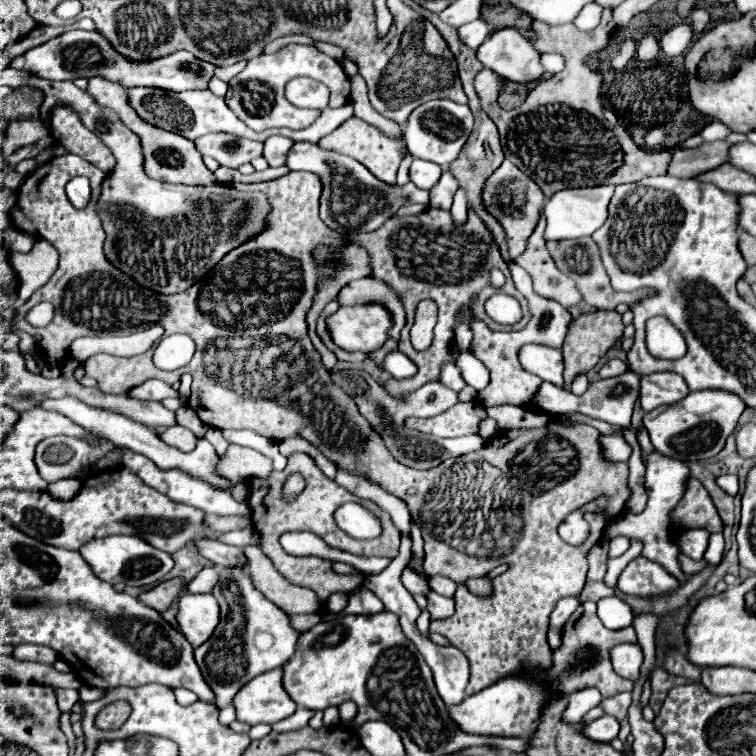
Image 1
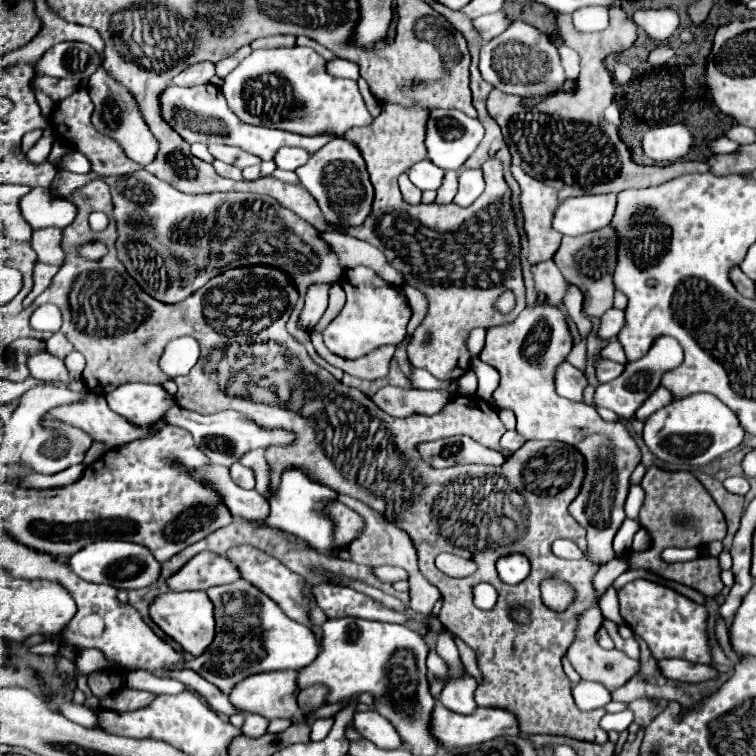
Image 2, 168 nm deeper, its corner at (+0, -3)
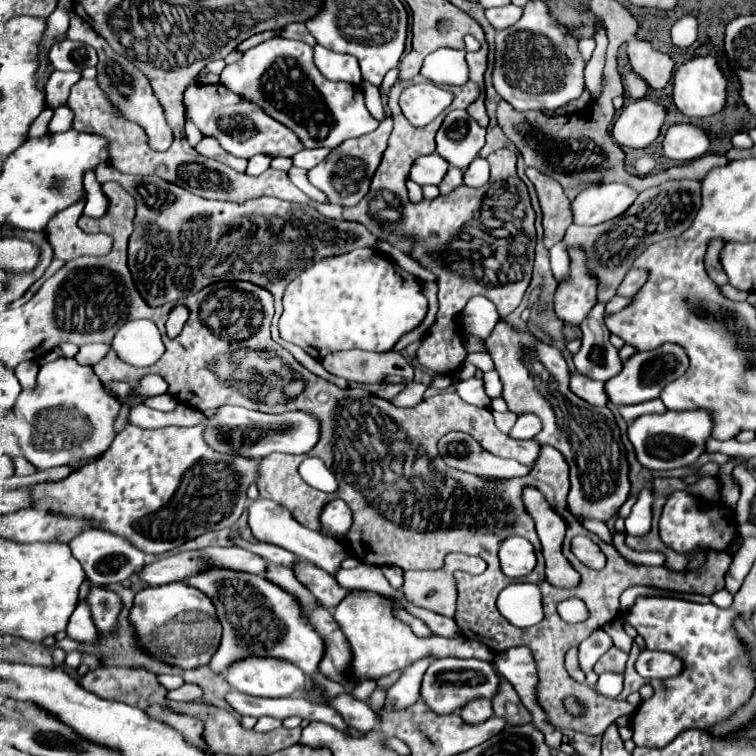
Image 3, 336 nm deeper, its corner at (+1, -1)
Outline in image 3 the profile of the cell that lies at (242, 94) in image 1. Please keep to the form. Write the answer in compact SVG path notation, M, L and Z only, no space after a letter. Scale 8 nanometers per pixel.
M275 36L267 42L261 42L259 46L249 48L239 62L225 66L225 70L219 76L219 82L231 88L231 92L243 96L245 100L251 100L251 104L263 108L267 116L291 128L305 148L335 148L343 140L369 134L379 126L379 122L365 108L361 88L347 82L331 82L325 76L321 76L313 62L313 48L299 40L285 40L281 36Z

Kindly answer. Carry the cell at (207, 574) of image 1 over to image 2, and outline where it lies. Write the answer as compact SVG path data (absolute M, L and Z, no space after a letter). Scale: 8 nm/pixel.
M198 552L194 558L190 558L178 572L174 572L166 584L170 590L182 592L182 590L208 590L212 586L230 584L240 578L240 570L236 564L214 552Z

